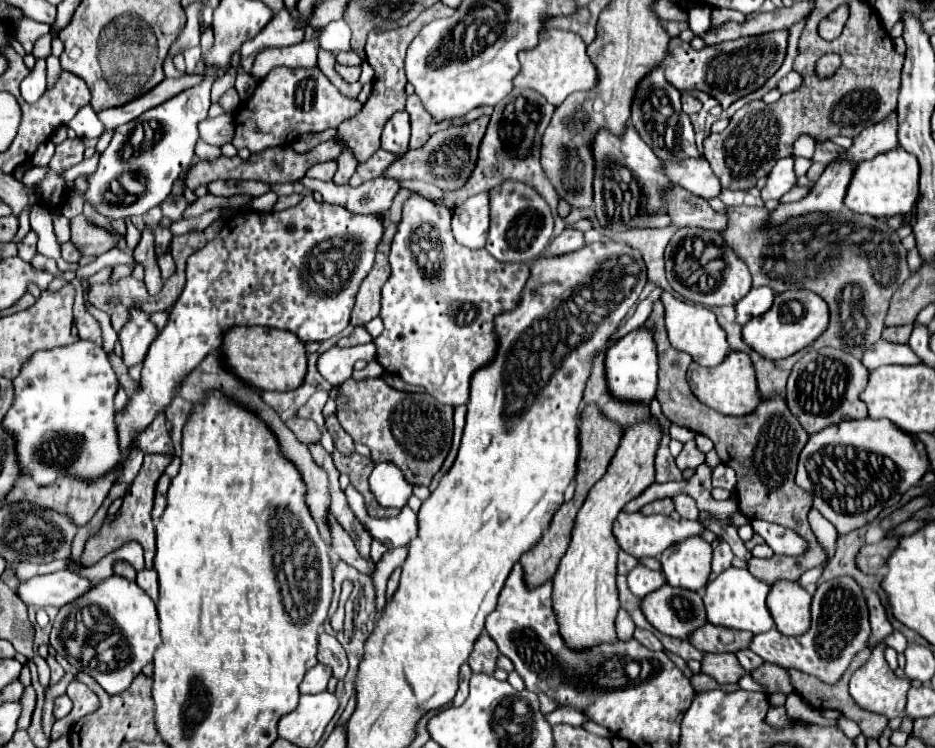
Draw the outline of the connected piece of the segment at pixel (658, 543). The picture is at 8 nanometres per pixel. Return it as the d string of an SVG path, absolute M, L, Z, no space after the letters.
M620 512L616 522L614 522L614 536L618 538L618 544L620 548L634 556L634 558L644 558L644 556L660 556L666 548L670 548L672 544L676 542L682 542L686 540L688 536L696 536L704 526L698 524L698 522L692 522L692 520L672 520L670 516L642 516L640 512L634 512L634 514L624 514Z

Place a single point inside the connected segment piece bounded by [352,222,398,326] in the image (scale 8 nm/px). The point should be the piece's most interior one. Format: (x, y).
(368, 302)

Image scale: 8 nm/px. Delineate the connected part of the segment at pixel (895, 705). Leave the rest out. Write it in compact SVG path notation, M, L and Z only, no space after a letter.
M878 644L872 650L870 660L854 672L854 676L850 680L850 694L856 702L860 702L862 708L876 712L876 714L882 714L888 720L892 720L892 718L902 716L902 712L906 708L906 696L908 696L908 690L912 688L912 684L908 678L900 678L894 674L894 670L890 670L890 666L884 658L884 650L886 650L886 644Z

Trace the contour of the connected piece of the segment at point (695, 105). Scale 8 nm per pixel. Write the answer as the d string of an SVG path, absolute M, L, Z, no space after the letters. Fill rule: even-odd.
M682 92L682 110L686 114L696 114L696 112L700 112L700 108L702 108L702 102L698 98L694 98L688 92Z

